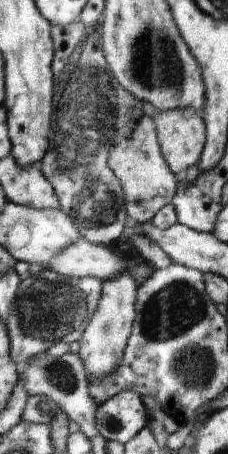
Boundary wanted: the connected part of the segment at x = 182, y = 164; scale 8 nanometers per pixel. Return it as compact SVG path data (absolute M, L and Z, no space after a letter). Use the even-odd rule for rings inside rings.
M177 108L176 110L159 111L153 120L156 122L157 136L160 138L162 156L176 174L177 182L180 182L185 178L186 170L188 170L192 164L198 164L201 160L201 155L204 154L205 143L207 141L205 119L193 108Z

